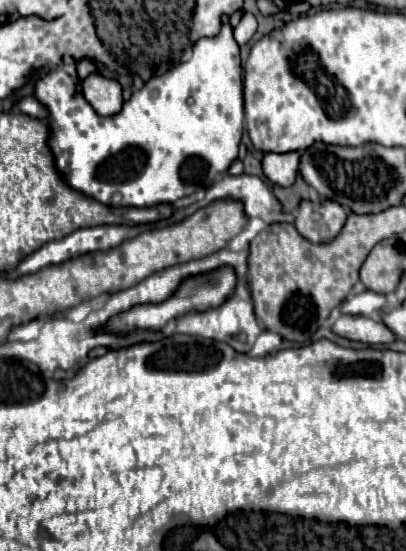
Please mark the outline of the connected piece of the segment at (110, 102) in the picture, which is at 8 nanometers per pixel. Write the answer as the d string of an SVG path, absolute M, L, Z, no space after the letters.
M90 73L82 81L82 93L94 111L102 117L114 115L122 109L122 87L116 79L106 79L100 73Z

